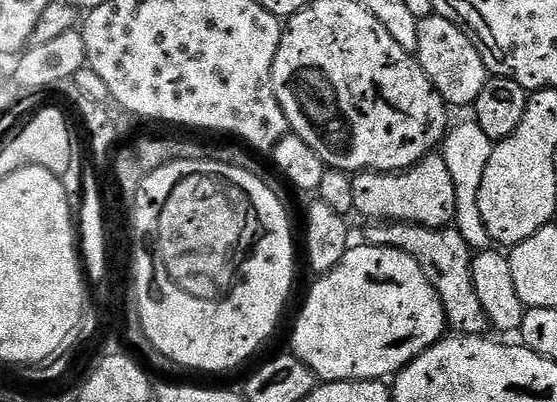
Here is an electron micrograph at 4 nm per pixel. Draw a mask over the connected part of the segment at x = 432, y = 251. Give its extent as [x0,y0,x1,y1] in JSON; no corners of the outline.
[365,222,489,334]

